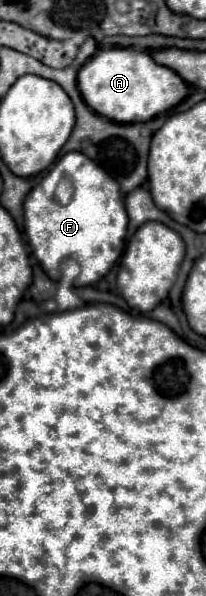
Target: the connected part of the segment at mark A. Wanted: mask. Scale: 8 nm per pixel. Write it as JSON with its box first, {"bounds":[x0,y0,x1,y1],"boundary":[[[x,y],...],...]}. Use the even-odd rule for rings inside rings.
{"bounds":[77,47,187,123],"boundary":[[[107,47],[99,49],[77,75],[77,87],[83,101],[101,117],[115,123],[143,123],[169,111],[187,97],[187,83],[171,69],[153,61],[149,53]]]}

